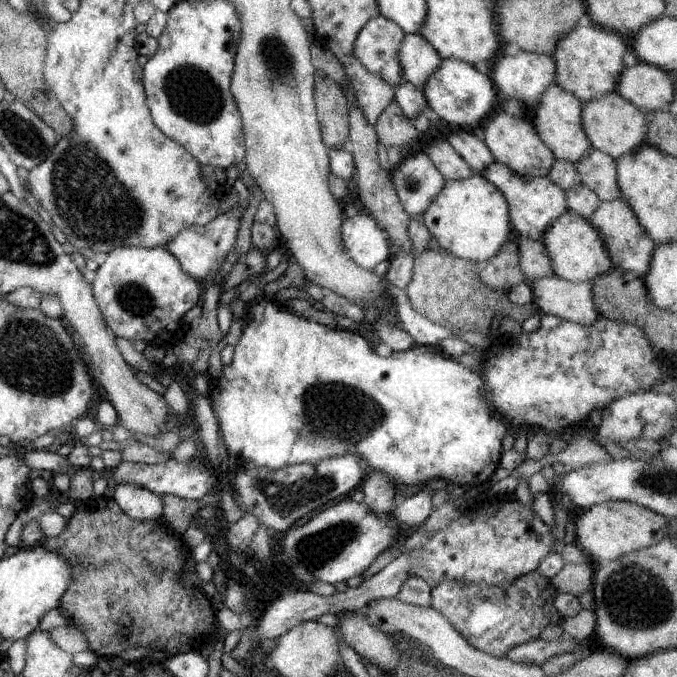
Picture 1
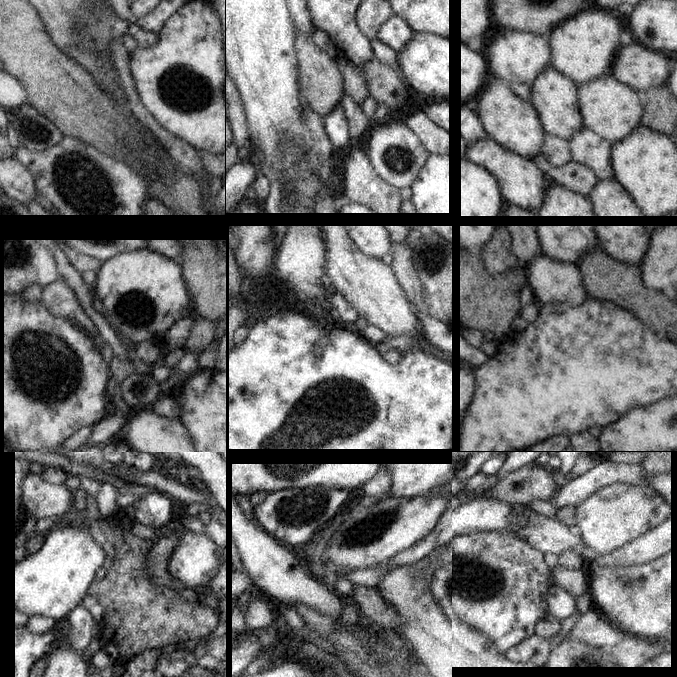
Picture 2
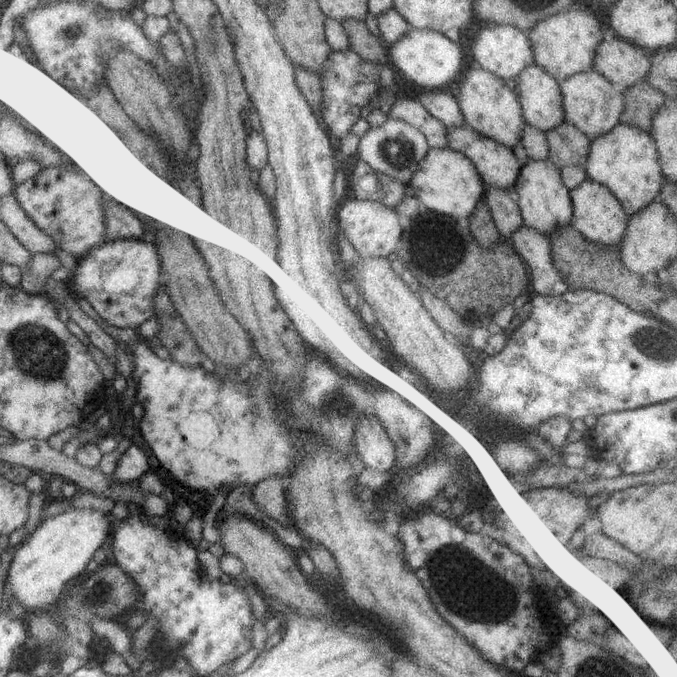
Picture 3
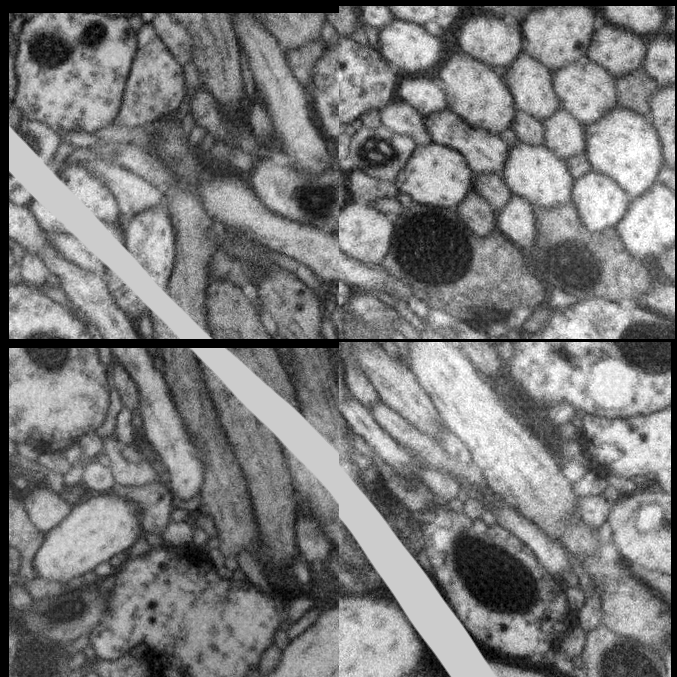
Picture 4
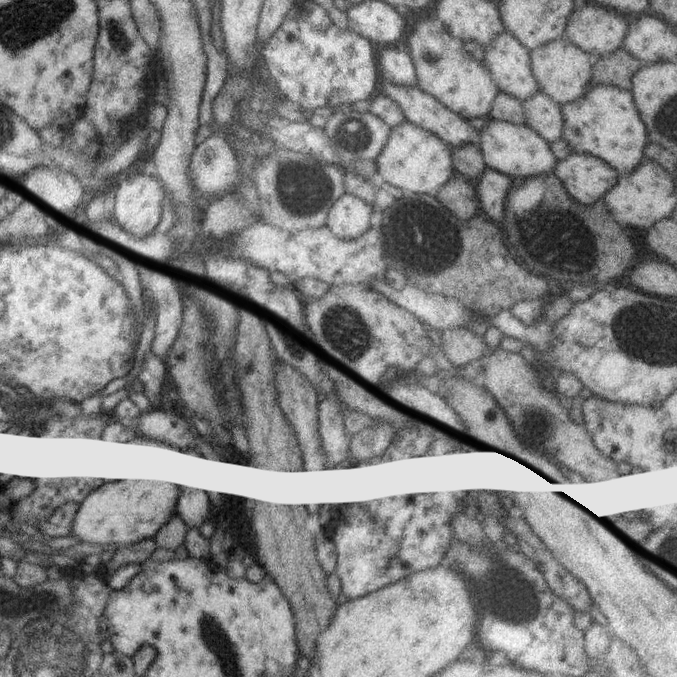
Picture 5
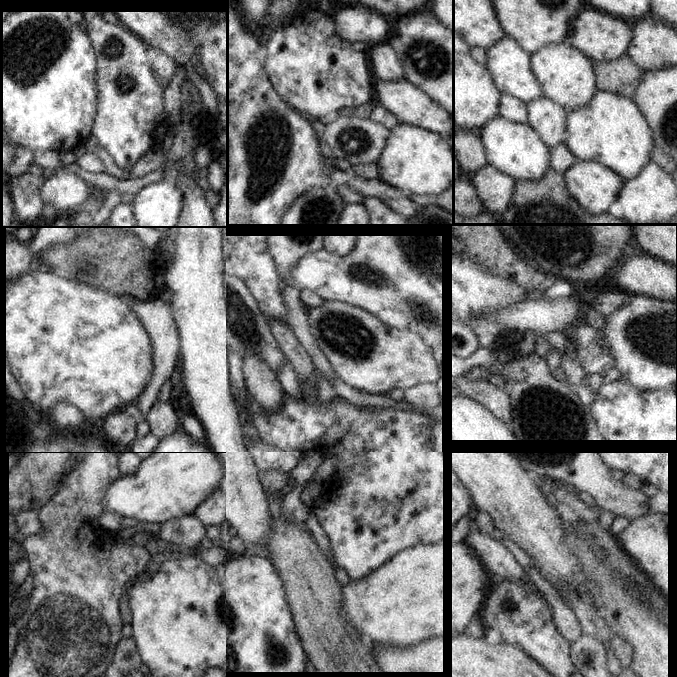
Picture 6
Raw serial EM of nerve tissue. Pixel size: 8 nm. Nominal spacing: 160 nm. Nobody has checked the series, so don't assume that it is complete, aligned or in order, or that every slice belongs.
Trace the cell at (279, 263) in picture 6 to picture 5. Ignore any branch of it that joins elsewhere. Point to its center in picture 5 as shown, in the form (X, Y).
(295, 191)

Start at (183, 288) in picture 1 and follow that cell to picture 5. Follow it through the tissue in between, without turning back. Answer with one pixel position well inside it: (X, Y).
(138, 202)

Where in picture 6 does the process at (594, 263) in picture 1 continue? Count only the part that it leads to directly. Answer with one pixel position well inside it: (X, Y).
(512, 147)

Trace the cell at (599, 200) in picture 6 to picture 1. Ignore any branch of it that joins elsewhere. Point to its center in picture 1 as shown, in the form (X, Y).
(628, 245)

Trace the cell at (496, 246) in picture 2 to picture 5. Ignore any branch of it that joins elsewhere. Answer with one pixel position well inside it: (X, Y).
(460, 196)

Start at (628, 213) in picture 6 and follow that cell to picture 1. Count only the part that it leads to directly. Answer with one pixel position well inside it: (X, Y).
(673, 275)

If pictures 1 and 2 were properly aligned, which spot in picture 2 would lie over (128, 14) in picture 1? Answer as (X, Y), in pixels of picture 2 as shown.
(127, 3)

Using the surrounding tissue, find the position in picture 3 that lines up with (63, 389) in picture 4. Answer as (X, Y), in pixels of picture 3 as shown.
(60, 378)

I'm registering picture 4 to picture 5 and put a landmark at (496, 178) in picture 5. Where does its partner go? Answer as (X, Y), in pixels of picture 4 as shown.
(508, 185)

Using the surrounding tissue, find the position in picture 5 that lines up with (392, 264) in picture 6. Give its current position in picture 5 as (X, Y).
(398, 245)

